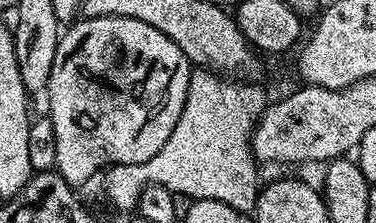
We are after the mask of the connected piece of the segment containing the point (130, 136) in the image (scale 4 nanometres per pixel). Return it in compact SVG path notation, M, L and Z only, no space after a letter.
M87 17L62 32L49 76L47 115L55 127L56 172L66 185L80 187L115 165L147 163L171 139L187 99L191 63L163 31L126 17Z

